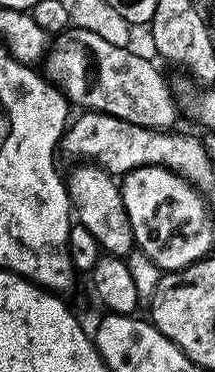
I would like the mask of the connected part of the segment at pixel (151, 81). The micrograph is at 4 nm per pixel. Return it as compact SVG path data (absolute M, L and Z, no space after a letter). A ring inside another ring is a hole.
M72 28L49 45L48 53L42 59L42 73L53 86L64 93L73 107L84 106L80 108L85 111L96 110L99 114L118 116L118 120L146 126L151 130L172 130L176 122L176 98L172 95L163 72L150 59L135 54L133 50L110 44L94 32Z

